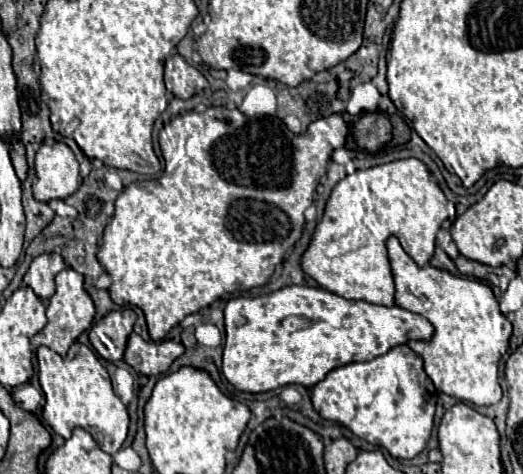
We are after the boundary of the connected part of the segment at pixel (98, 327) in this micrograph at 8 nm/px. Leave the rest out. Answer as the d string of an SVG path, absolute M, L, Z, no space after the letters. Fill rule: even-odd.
M133 310L109 312L89 330L89 340L101 358L109 362L117 362L123 358L127 338L133 332L135 318L137 316Z

